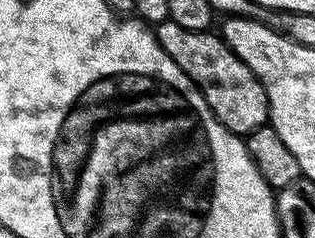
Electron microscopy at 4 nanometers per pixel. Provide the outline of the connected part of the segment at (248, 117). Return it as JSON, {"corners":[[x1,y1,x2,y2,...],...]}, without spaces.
{"corners":[[169,20,157,23,156,33,158,43,164,48,164,52,168,52,168,56,176,60,176,64,185,72,188,80,196,84,208,108,212,108,216,120,228,127,230,133,245,136,256,128,267,125,270,105,260,80,256,80,248,64,244,64,244,60,240,60,240,56,232,52,232,48,222,37,205,30,180,28,180,24]]}

